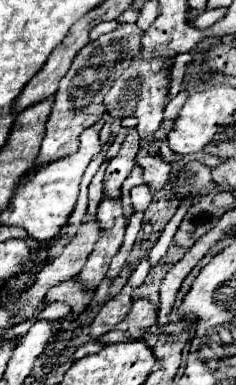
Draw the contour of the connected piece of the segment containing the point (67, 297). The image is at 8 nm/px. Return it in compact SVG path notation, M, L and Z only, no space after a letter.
M78 278L62 282L62 284L58 284L56 288L52 288L48 292L48 302L52 302L52 300L54 302L64 302L64 304L72 306L72 310L76 314L80 314L88 306L90 298L92 298L92 294L82 292L82 286L78 284Z

